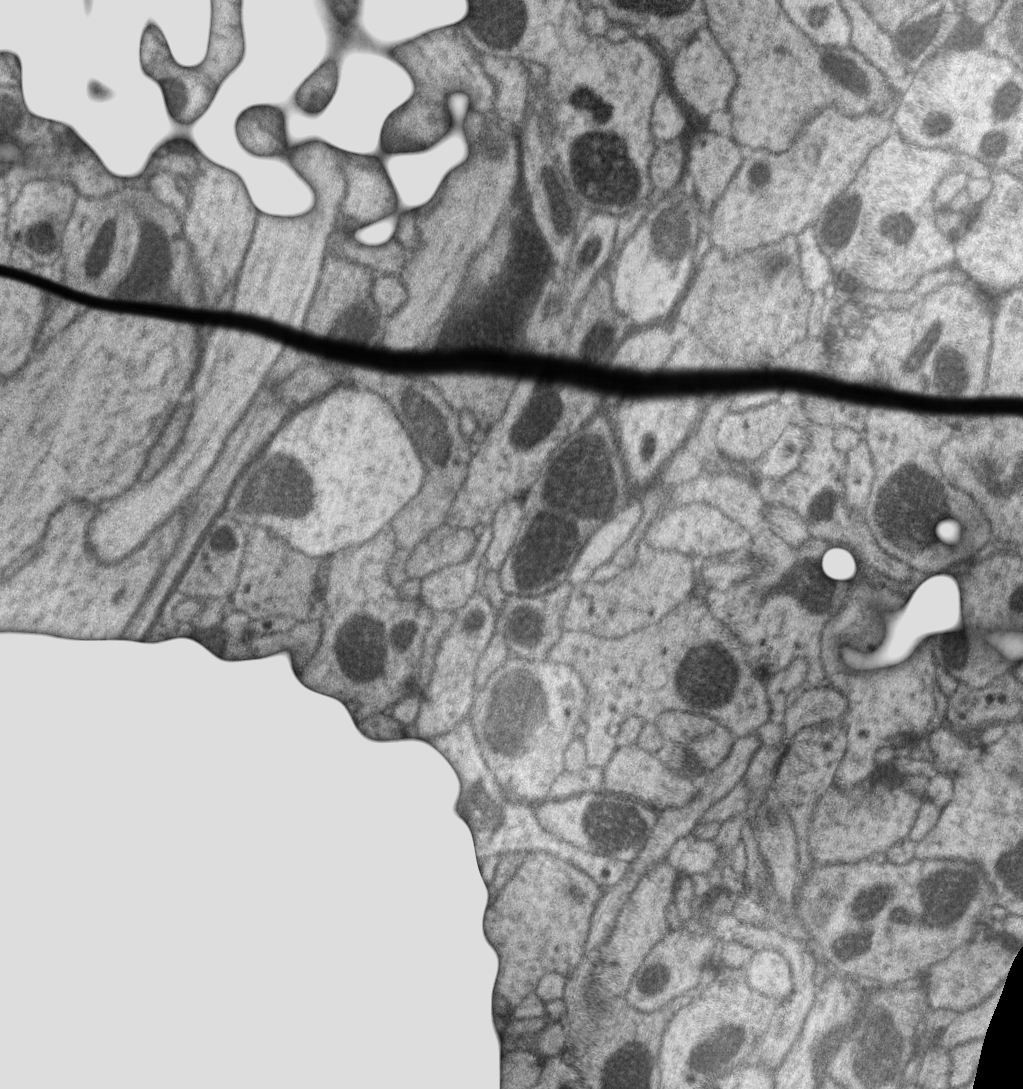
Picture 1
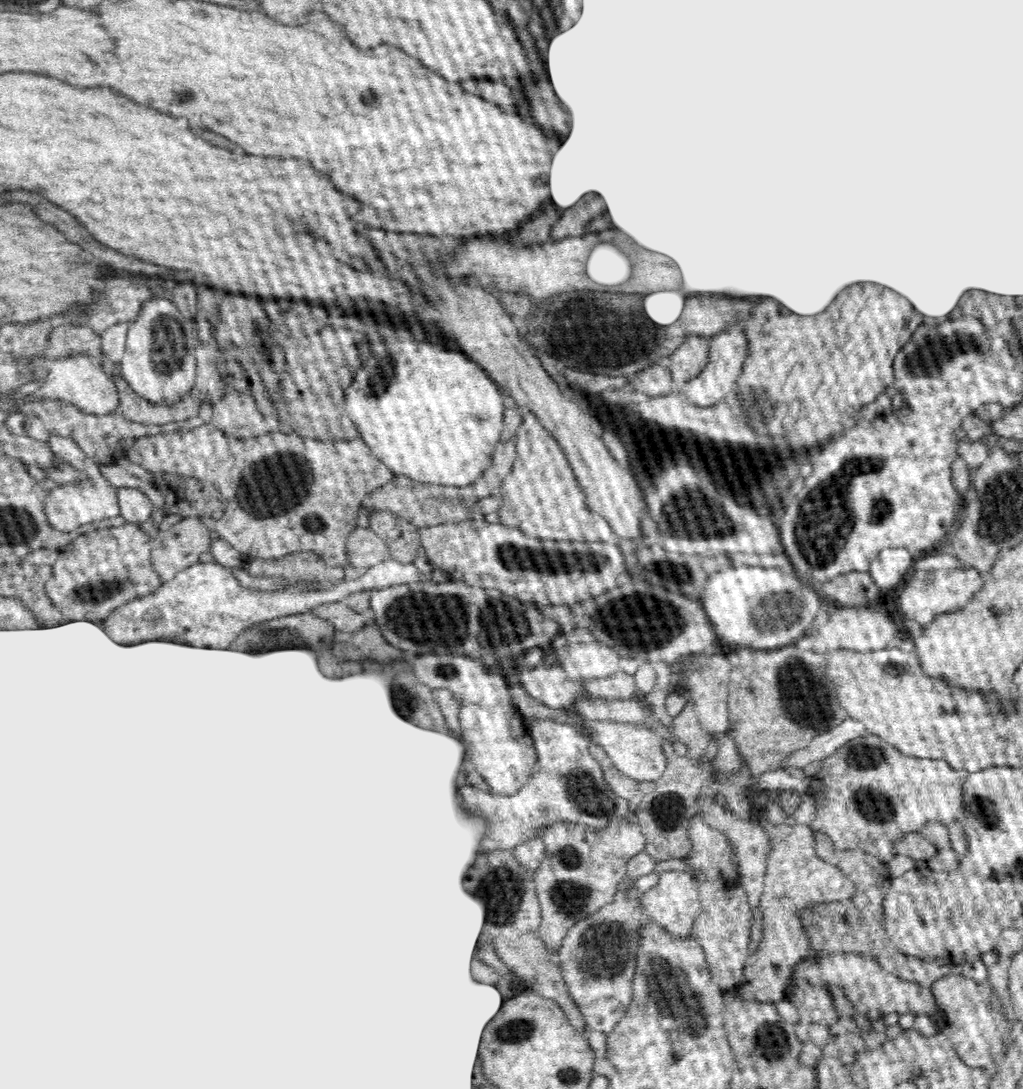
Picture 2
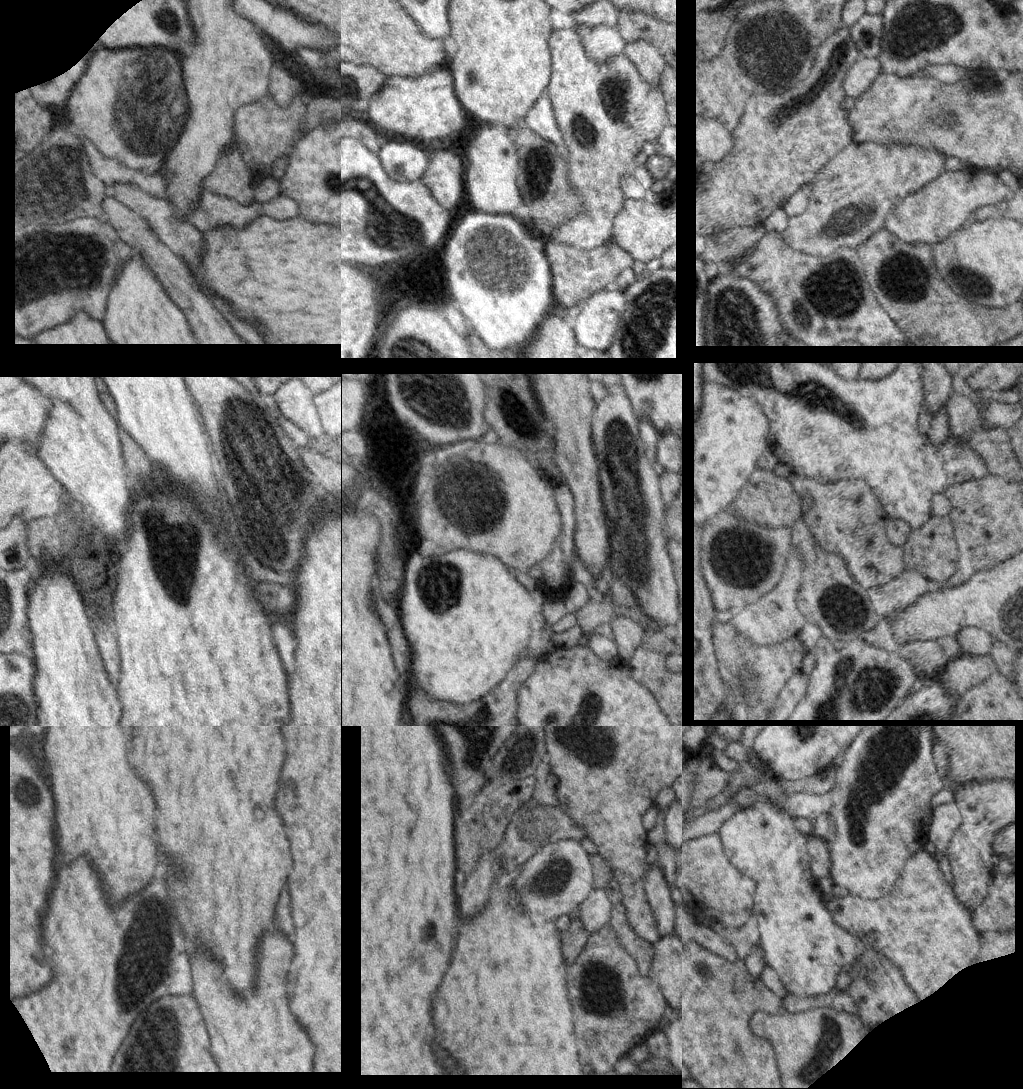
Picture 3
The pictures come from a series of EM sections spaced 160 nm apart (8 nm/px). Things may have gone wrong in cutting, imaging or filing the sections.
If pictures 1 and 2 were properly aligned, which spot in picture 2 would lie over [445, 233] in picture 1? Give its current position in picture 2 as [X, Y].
[719, 395]

